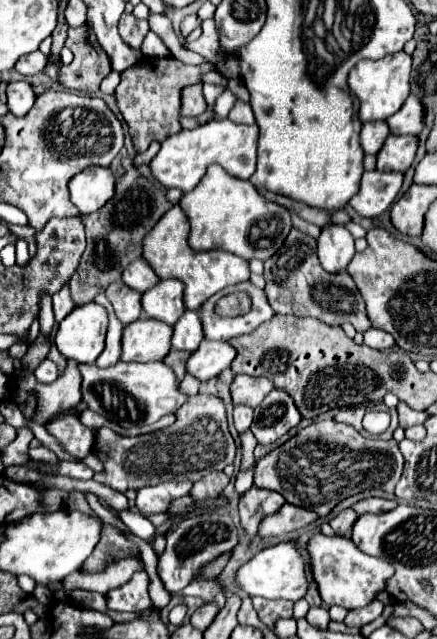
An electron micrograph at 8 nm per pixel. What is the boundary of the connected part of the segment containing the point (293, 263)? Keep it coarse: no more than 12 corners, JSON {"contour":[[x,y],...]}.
{"contour":[[297,228],[265,262],[275,314],[371,328],[345,270]]}

